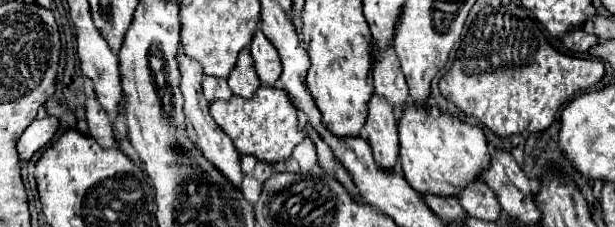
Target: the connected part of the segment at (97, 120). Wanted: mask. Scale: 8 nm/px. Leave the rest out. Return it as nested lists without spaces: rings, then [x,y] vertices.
[[[87,98],[85,102],[87,108],[87,124],[89,124],[89,134],[101,144],[103,148],[113,148],[115,138],[113,138],[113,124],[109,122],[109,116],[105,110],[101,110],[101,104],[97,98]]]

